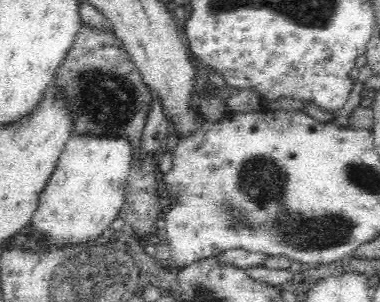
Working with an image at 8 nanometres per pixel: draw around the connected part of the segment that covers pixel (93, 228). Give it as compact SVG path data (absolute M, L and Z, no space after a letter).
M79 134L71 136L62 151L57 165L42 191L36 212L30 221L29 231L42 235L40 247L47 250L69 243L85 243L97 239L118 217L124 204L128 179L131 176L135 148L127 136Z

